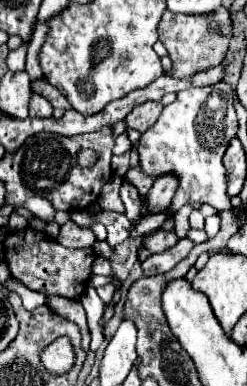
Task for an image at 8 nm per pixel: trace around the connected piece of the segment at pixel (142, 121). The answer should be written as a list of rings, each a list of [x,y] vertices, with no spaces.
[[[146,101],[146,103],[134,107],[128,113],[128,117],[124,119],[124,123],[126,123],[128,129],[136,129],[136,131],[144,133],[150,125],[154,125],[158,121],[162,109],[164,109],[164,105],[160,101]]]

